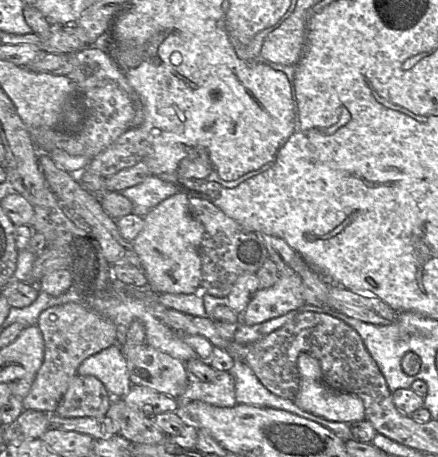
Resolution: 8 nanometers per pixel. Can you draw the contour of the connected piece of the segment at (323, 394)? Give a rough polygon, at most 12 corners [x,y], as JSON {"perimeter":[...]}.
{"perimeter":[[297,359],[300,388],[293,402],[333,422],[365,419],[363,401],[330,388],[319,361]]}

